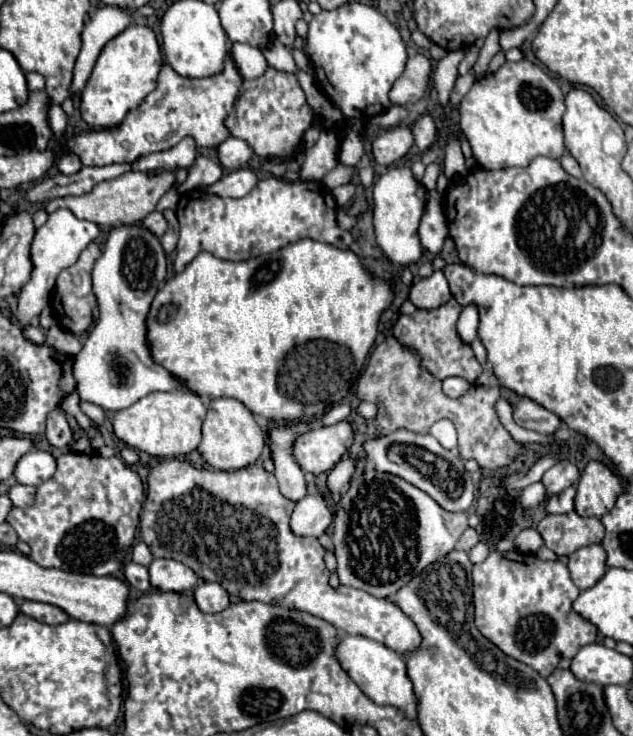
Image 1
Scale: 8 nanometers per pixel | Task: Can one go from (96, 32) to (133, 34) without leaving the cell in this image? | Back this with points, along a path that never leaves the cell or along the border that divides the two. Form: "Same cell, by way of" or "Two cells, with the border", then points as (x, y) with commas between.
Two cells, with the border (80, 96), (104, 45), (124, 31), (135, 20)

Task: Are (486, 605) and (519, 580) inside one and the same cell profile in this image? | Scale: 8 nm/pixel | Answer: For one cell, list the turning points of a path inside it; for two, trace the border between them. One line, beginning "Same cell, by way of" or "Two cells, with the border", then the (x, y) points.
Same cell, by way of (496, 605), (511, 596)

